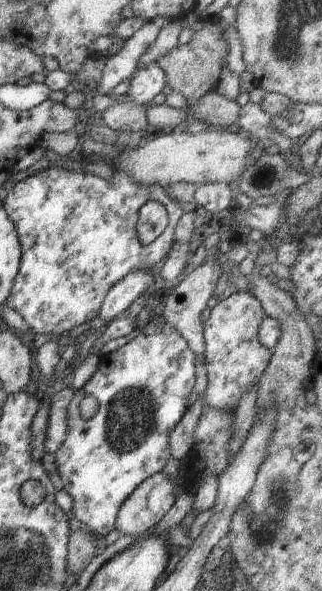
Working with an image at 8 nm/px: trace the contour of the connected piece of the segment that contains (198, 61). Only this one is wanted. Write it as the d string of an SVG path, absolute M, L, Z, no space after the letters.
M207 19L200 30L194 31L189 43L176 46L166 55L160 56L156 62L165 71L168 85L192 103L216 89L228 52L228 43L218 22Z

